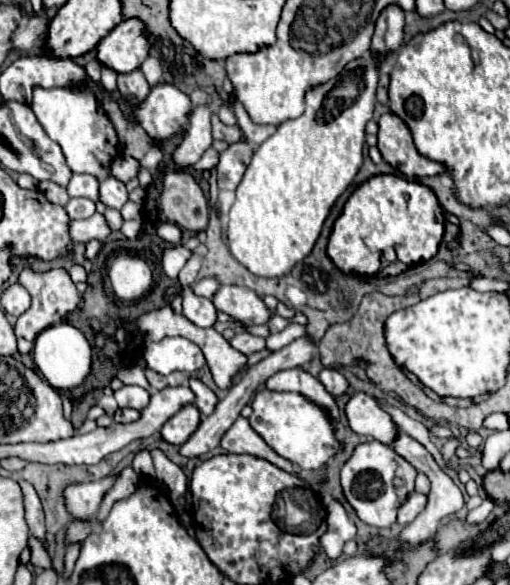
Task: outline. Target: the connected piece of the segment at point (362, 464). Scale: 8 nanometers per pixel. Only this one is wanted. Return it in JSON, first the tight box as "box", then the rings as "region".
{"box":[341,439,415,527],"region":[[[375,439],[355,447],[351,459],[341,469],[341,487],[347,503],[355,509],[357,517],[373,527],[391,527],[397,521],[399,507],[413,493],[415,467],[397,455],[389,445]]]}

